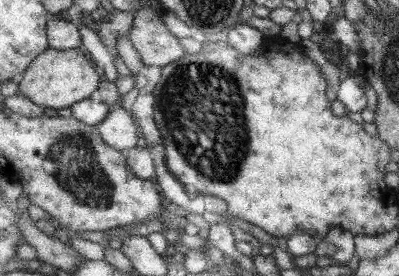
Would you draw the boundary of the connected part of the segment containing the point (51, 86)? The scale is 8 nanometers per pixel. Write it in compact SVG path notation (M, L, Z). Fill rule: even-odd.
M50 47L30 65L24 77L18 80L21 94L31 98L41 107L57 110L63 107L71 108L78 101L89 99L95 91L99 91L104 78L83 47L64 50Z

